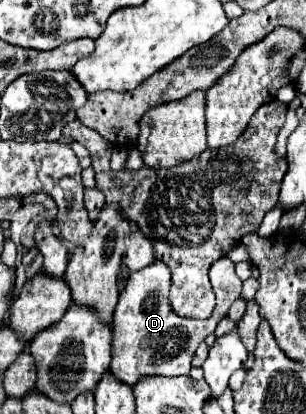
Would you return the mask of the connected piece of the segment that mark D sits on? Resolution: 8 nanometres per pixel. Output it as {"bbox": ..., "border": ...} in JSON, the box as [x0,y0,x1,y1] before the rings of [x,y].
{"bbox":[110,257,242,385],"border":[[[228,257],[214,261],[210,267],[210,283],[216,295],[214,313],[208,319],[182,317],[170,309],[170,269],[162,261],[134,271],[120,293],[114,311],[114,339],[110,371],[124,383],[134,385],[144,375],[188,375],[196,347],[216,329],[220,319],[228,313],[230,305],[242,293],[242,281],[234,273],[234,263]]]}

